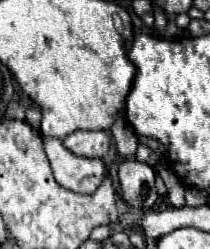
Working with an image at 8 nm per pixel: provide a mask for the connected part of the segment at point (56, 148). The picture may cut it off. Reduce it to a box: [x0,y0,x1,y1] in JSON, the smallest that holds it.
[42,136,106,194]

